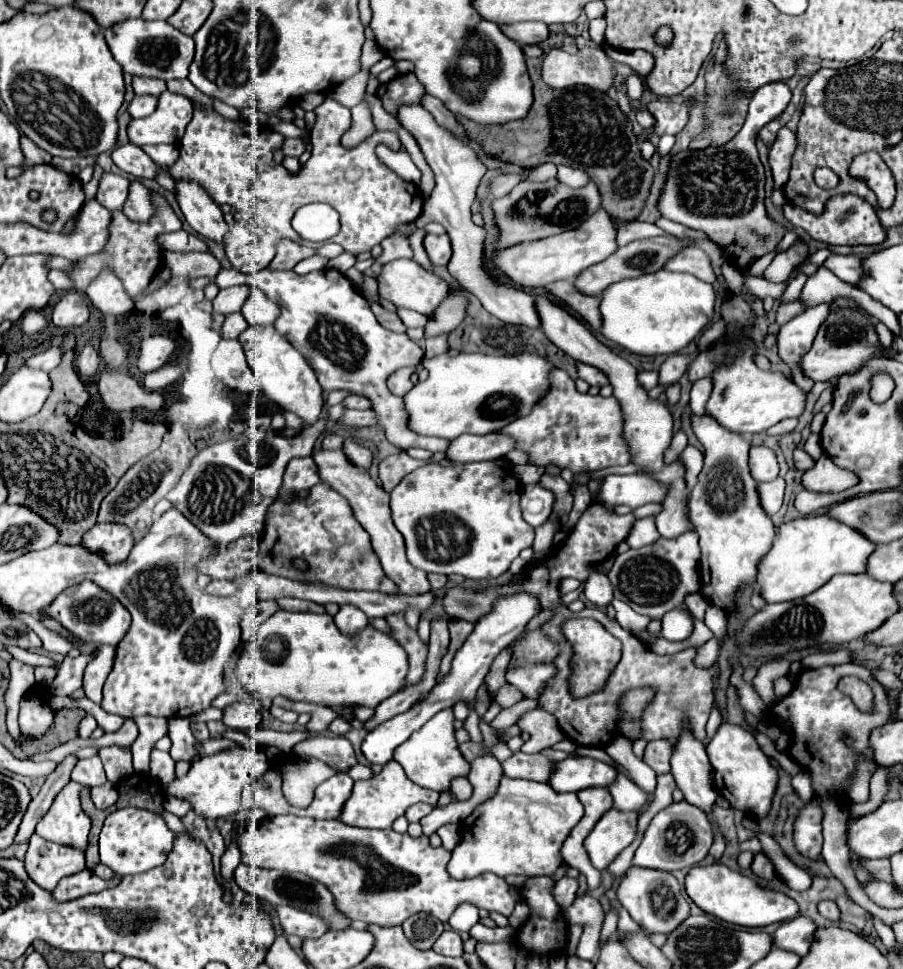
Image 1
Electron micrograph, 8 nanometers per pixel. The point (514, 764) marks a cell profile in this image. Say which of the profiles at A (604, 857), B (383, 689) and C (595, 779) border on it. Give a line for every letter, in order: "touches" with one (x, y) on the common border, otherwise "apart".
A: apart
B: apart
C: touches (551, 772)

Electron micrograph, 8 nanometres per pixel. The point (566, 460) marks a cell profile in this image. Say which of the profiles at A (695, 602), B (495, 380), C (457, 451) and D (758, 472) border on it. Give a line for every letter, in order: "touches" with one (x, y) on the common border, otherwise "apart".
A: apart
B: touches (536, 403)
C: touches (510, 436)
D: apart

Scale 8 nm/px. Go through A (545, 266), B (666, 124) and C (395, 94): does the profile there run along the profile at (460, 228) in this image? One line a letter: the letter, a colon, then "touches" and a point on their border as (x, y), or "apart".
A: touches (518, 286)
B: apart
C: touches (403, 104)

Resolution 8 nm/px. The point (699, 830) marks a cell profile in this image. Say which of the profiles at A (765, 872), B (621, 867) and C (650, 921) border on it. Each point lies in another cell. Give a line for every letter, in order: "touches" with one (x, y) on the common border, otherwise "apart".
A: apart
B: touches (636, 849)
C: touches (653, 869)

